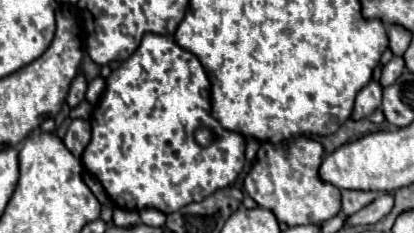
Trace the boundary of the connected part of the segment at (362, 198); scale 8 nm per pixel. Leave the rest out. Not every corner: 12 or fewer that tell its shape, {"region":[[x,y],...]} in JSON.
{"region":[[342,191],[342,211],[352,215],[370,205],[378,193]]}

